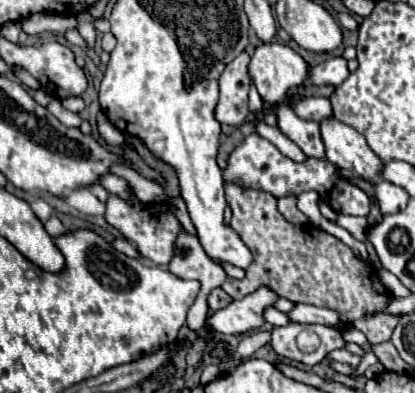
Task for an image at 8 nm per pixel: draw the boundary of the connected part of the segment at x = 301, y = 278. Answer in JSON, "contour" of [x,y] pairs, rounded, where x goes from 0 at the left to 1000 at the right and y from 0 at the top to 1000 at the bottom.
{"contour":[[[542,468],[547,519],[561,534],[557,580],[581,595],[605,631],[610,667],[595,682],[586,712],[547,707],[533,733],[561,758],[590,758],[629,728],[663,738],[672,753],[701,768],[735,768],[817,794],[822,835],[851,830],[870,840],[894,875],[923,875],[942,865],[942,850],[961,819],[961,804],[933,799],[933,779],[947,748],[923,728],[904,682],[865,662],[836,621],[817,606],[759,585],[749,570],[701,570],[667,534],[667,509],[634,483],[590,483],[561,468]]]}

